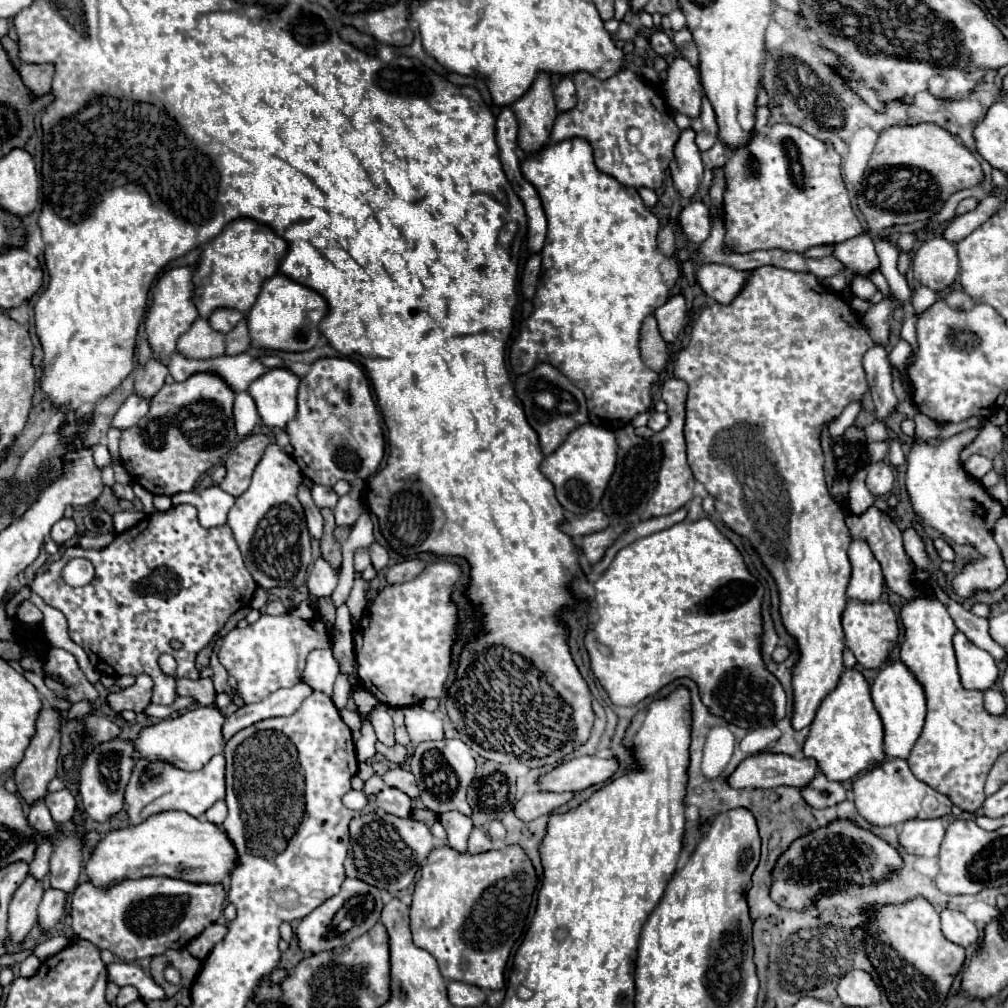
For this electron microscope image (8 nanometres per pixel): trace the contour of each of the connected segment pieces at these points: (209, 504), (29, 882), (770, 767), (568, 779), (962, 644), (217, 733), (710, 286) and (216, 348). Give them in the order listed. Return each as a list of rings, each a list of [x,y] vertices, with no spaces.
[[[209,486],[203,490],[191,490],[191,492],[183,492],[183,494],[175,494],[173,504],[193,504],[199,512],[199,522],[205,528],[213,528],[213,526],[221,526],[227,522],[227,512],[233,506],[235,498],[231,494],[227,494],[225,490],[221,490],[219,486]]]
[[[27,876],[17,888],[9,906],[9,936],[13,942],[23,942],[27,932],[37,922],[37,908],[43,896],[43,880]]]
[[[761,752],[745,758],[733,774],[727,776],[731,788],[803,788],[819,772],[813,758],[793,758],[787,754]]]
[[[579,756],[547,772],[539,780],[539,786],[549,792],[579,792],[593,784],[607,782],[617,770],[619,762],[615,756]]]
[[[963,634],[953,636],[961,684],[965,690],[987,690],[997,680],[995,658],[969,642]]]
[[[197,706],[189,712],[157,722],[155,726],[143,728],[135,740],[137,758],[161,758],[171,764],[177,764],[185,770],[201,770],[215,754],[221,754],[225,748],[223,724],[227,716],[217,706]]]
[[[705,264],[697,268],[697,282],[707,296],[721,304],[731,304],[747,284],[751,272],[741,272],[723,264]]]
[[[197,318],[177,340],[177,350],[189,358],[217,358],[225,354],[225,334],[213,330],[205,318]]]

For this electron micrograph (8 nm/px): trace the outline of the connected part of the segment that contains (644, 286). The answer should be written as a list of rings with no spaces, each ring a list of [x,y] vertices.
[[[571,138],[549,144],[539,154],[527,156],[521,162],[523,176],[541,196],[549,230],[541,252],[541,280],[533,298],[533,312],[521,324],[519,336],[511,344],[509,362],[515,374],[531,372],[539,362],[553,364],[585,392],[591,422],[607,430],[619,430],[637,414],[653,410],[649,390],[659,376],[641,358],[639,334],[643,320],[667,302],[679,278],[679,264],[657,250],[659,220],[643,204],[639,192],[599,172],[591,152],[587,140]]]

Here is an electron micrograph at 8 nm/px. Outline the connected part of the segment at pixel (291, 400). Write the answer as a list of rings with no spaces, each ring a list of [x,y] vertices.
[[[273,368],[251,382],[249,394],[267,426],[285,428],[297,414],[297,386],[299,376],[287,368]]]

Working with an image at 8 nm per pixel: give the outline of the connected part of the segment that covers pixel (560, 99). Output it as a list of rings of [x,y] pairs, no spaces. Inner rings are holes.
[[[565,76],[557,84],[557,88],[553,90],[553,94],[555,94],[555,102],[557,102],[557,110],[559,112],[571,110],[575,106],[575,102],[577,102],[575,100],[575,86],[573,86],[573,80],[569,76]]]

